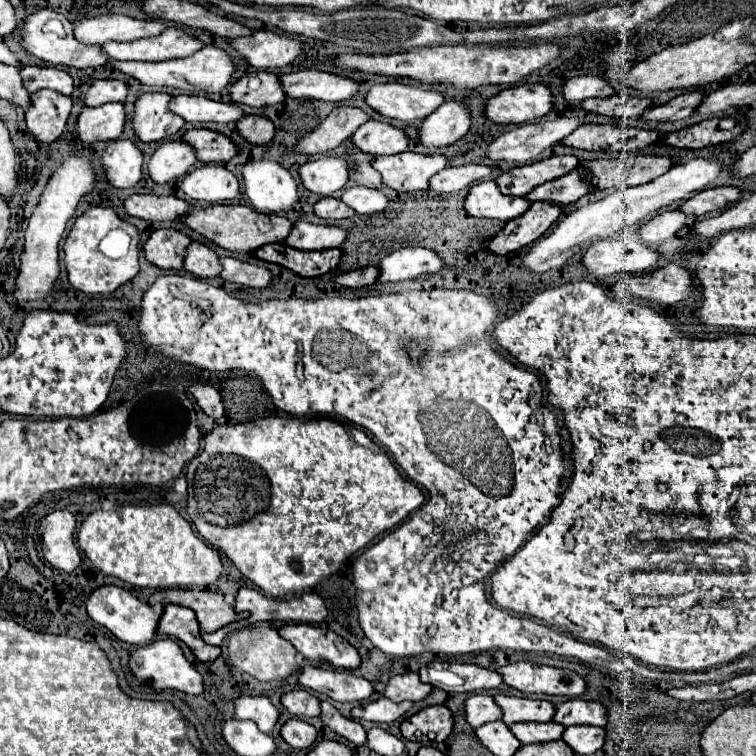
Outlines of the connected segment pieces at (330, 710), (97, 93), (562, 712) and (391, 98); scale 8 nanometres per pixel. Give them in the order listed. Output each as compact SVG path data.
M322 701L320 707L322 707L322 713L320 713L322 721L324 721L334 733L338 733L340 737L348 739L348 741L354 743L354 745L364 745L364 743L366 743L366 731L364 731L364 727L362 727L358 721L340 715L340 713L336 711L336 707L332 707L328 701Z
M100 79L100 81L94 81L84 103L86 103L86 107L98 107L104 103L124 103L126 93L128 93L128 87L124 81Z
M570 699L564 701L560 707L556 707L554 721L570 727L570 725L606 725L606 709L596 701L584 701L584 699Z
M390 81L382 85L372 85L364 95L364 101L370 109L380 113L386 119L398 119L402 123L410 123L416 119L424 119L446 99L442 93L426 89L414 83Z

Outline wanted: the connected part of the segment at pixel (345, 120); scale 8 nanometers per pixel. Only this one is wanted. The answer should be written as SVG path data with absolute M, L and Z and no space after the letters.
M336 107L312 133L304 135L294 143L294 151L302 155L328 153L336 149L344 139L348 139L362 123L370 117L362 109Z

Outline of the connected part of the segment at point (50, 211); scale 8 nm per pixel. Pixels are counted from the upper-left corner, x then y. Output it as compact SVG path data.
M68 157L64 159L62 167L50 177L44 195L40 197L38 207L34 209L34 215L28 223L26 243L20 257L20 273L16 277L16 289L14 299L18 305L24 305L26 301L44 299L52 293L54 283L60 275L60 261L58 261L58 243L62 239L62 233L66 229L68 219L74 215L74 209L78 201L94 189L94 171L90 167L90 161L86 157Z

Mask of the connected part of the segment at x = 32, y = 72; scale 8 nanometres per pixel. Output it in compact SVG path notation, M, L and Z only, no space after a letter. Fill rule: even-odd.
M32 65L32 67L24 67L20 73L22 73L24 87L30 93L36 93L40 89L52 89L52 91L58 91L62 95L70 95L74 89L72 77L58 67L36 67L36 65Z

